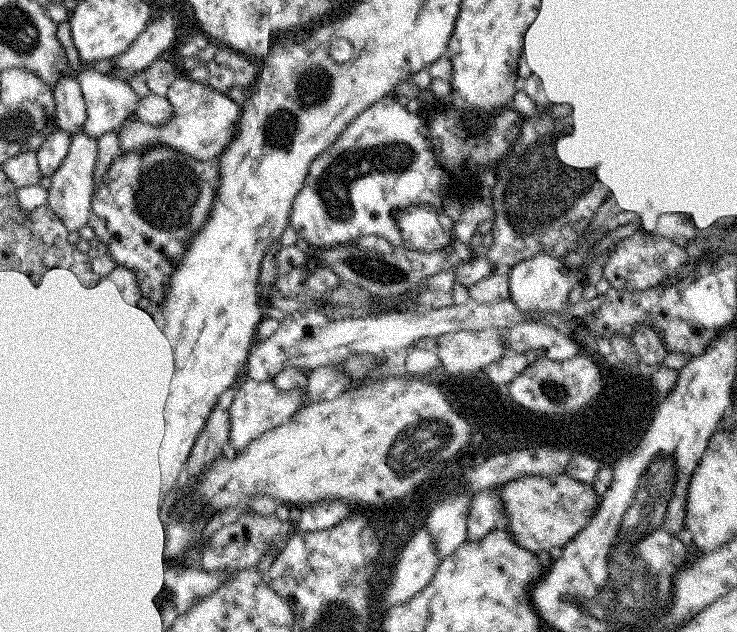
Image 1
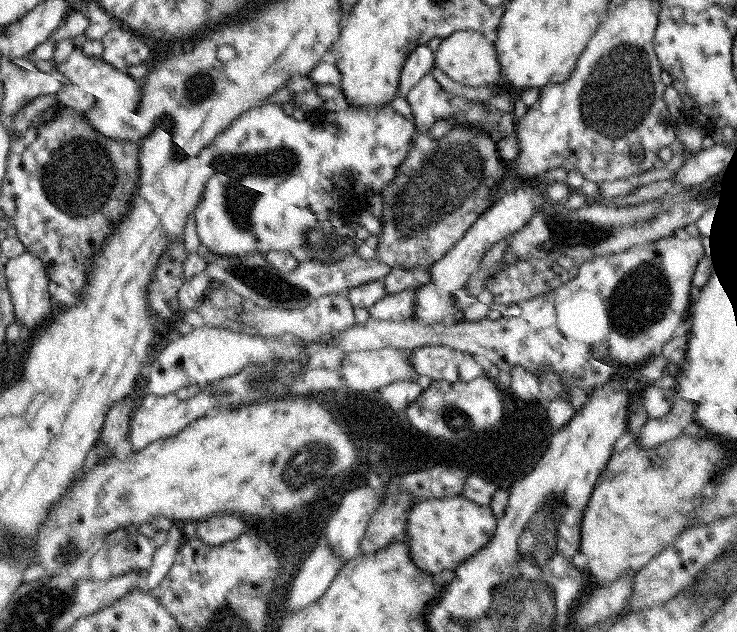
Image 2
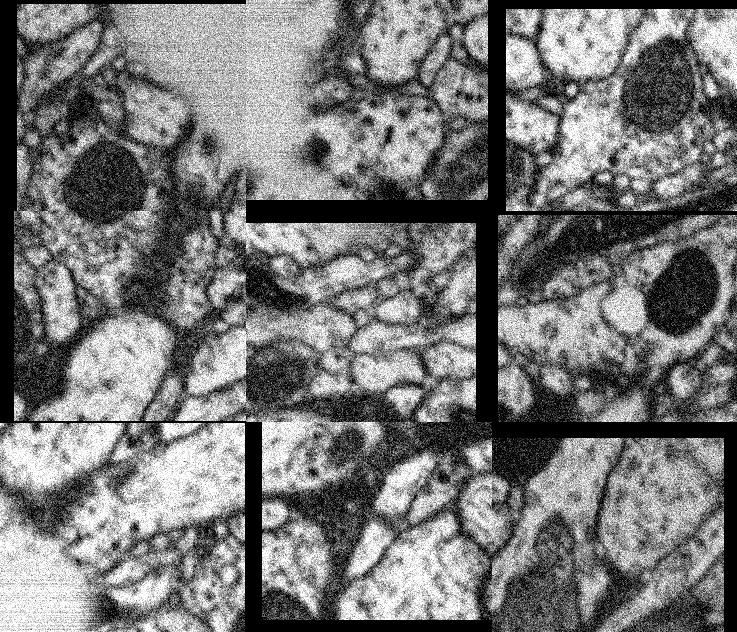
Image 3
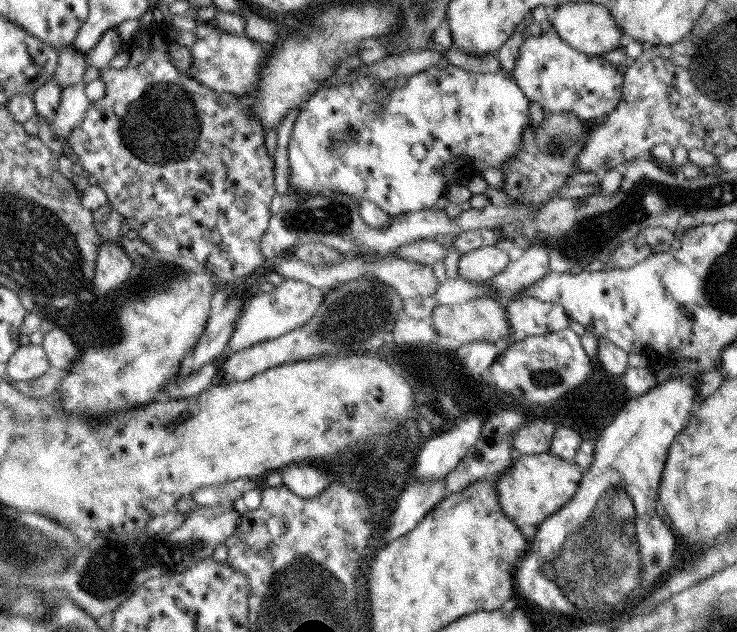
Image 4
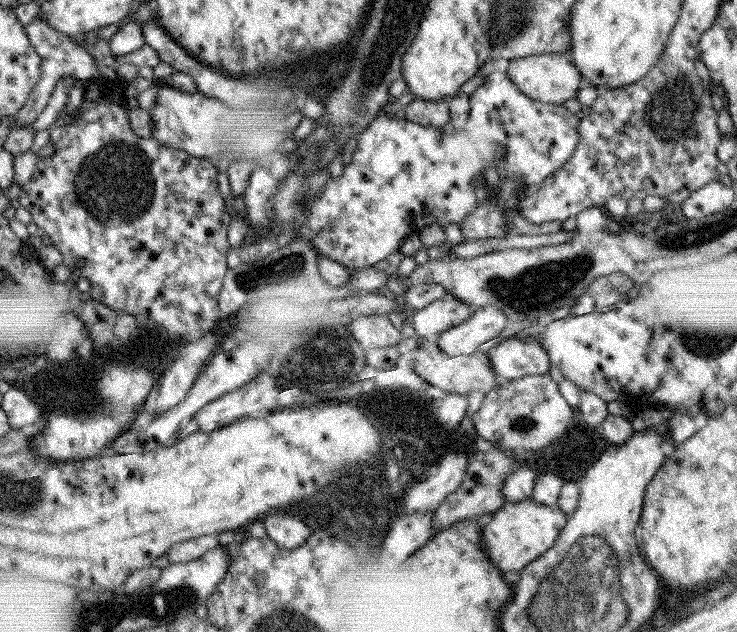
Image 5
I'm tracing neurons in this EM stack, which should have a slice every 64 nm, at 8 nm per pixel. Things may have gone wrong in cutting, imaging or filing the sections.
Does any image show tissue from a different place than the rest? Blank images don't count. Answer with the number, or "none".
none

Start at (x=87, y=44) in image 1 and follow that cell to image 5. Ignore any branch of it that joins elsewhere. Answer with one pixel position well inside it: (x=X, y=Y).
(x=91, y=1)

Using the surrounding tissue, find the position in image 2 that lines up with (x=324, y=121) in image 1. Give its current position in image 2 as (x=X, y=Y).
(x=205, y=124)

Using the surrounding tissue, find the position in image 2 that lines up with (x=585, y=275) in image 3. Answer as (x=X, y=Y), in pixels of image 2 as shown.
(x=544, y=281)

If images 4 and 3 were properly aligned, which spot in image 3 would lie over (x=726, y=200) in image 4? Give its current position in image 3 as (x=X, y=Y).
(x=666, y=223)

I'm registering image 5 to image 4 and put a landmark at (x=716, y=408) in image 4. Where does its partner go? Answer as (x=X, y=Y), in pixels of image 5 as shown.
(x=691, y=448)

